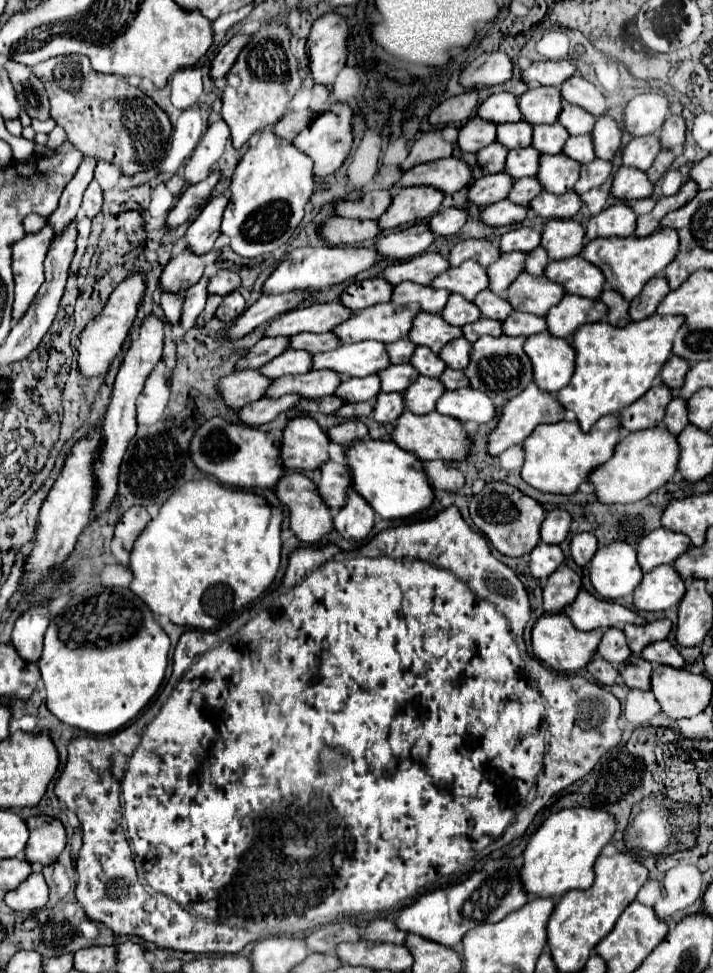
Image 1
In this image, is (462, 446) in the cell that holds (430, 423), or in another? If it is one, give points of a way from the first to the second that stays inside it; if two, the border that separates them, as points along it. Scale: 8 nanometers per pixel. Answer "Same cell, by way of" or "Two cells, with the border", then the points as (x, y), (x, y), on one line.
Same cell, by way of (457, 446)

